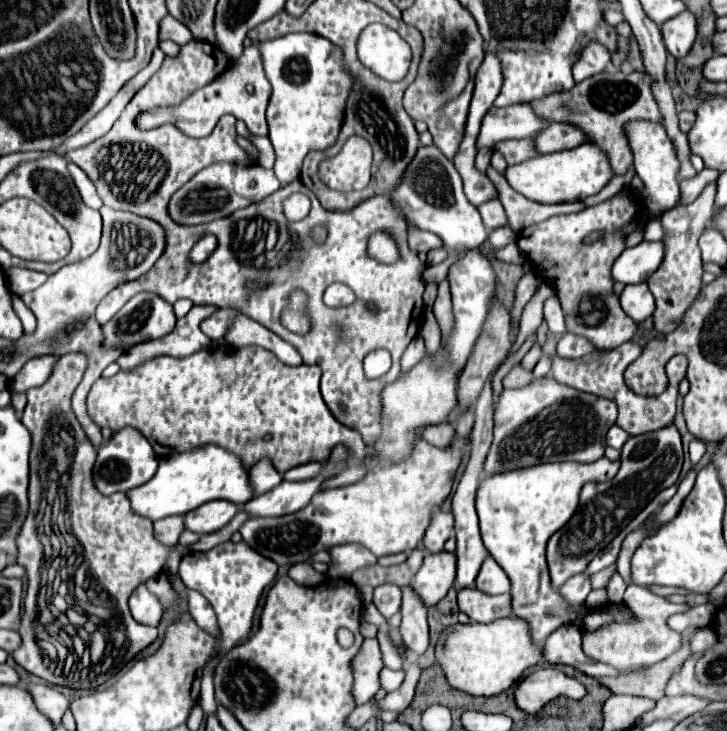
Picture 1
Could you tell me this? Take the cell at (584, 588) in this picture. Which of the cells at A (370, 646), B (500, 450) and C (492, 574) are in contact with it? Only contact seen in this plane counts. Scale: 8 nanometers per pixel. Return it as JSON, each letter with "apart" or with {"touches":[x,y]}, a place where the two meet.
{"A":"apart","B":"apart","C":"apart"}

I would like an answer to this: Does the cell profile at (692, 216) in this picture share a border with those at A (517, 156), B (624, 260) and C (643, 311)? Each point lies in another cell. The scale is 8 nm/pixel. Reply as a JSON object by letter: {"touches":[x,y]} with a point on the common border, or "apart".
{"A":"apart","B":{"touches":[659,261]},"C":{"touches":[653,297]}}

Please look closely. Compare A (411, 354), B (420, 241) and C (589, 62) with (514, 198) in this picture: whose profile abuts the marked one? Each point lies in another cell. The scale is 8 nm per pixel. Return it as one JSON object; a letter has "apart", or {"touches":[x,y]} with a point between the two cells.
{"A":"apart","B":"apart","C":"apart"}

